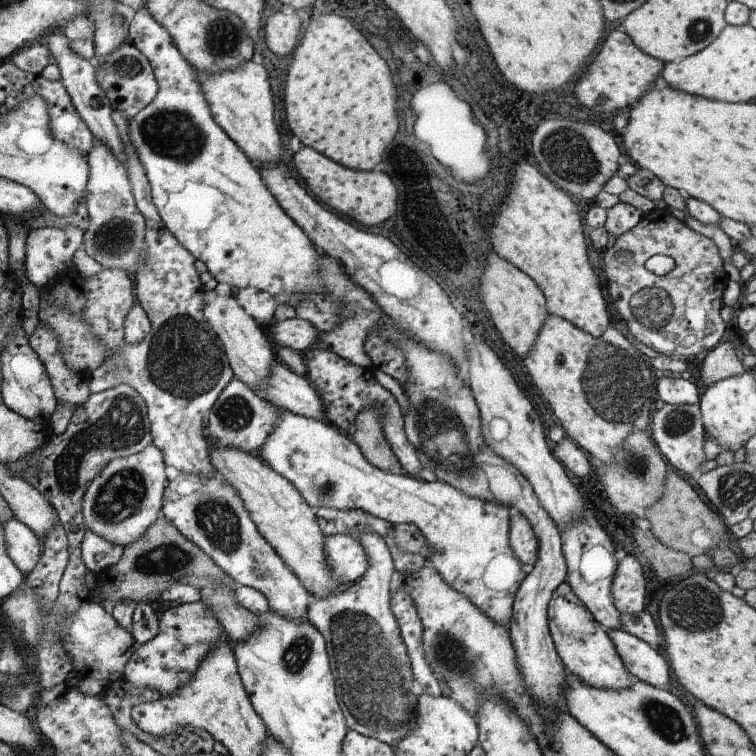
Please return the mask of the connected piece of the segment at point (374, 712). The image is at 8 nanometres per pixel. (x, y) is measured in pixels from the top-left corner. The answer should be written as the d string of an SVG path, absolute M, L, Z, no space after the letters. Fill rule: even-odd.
M358 531L354 538L364 546L368 554L369 568L360 580L348 585L342 594L318 598L309 604L308 621L326 640L333 676L336 680L337 700L348 721L348 731L380 739L395 747L415 724L411 721L419 697L414 695L414 663L401 633L400 621L393 611L393 580L399 570L385 540L372 531Z

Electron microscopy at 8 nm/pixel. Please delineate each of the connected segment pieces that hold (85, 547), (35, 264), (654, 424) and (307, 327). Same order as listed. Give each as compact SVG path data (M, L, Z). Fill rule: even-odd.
M87 529L84 538L82 539L80 550L82 560L84 561L84 564L87 566L88 570L96 574L106 568L109 570L112 570L114 568L115 564L121 559L123 546L112 544L105 538L102 538L95 532Z
M56 225L32 229L26 237L25 271L28 280L54 278L70 262L72 252L82 248L83 230L72 225L58 228Z
M664 403L660 410L653 411L649 434L670 466L674 466L674 468L682 470L684 474L690 474L695 478L700 474L699 466L707 460L704 454L704 443L708 438L699 405Z
M298 316L277 321L268 327L270 327L270 336L273 336L276 344L300 352L312 348L320 336L320 331L311 322Z

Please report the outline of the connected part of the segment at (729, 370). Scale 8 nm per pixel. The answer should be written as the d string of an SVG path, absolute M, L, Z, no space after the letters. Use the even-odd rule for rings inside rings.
M737 337L733 340L722 343L708 351L702 366L700 366L699 380L704 386L712 386L721 380L740 376L748 372L744 365L736 358L736 346L739 345Z

